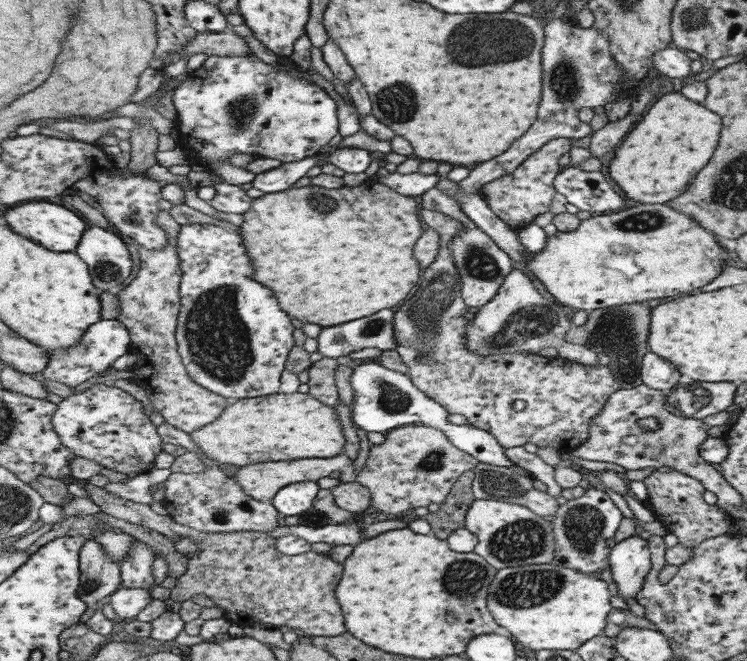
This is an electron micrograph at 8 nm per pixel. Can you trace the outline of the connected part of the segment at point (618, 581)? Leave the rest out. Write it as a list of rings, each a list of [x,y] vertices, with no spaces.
[[[629,536],[613,545],[609,551],[608,564],[611,580],[617,588],[617,596],[625,600],[635,599],[635,594],[641,590],[645,574],[651,568],[651,541]]]

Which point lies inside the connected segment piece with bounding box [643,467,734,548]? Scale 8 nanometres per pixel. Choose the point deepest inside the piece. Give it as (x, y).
(676, 498)

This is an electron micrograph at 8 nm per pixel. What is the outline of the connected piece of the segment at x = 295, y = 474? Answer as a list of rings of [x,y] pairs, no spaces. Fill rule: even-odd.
[[[341,452],[333,458],[305,458],[305,460],[293,460],[293,462],[261,462],[253,466],[243,466],[235,473],[234,478],[241,484],[243,490],[261,502],[273,502],[276,494],[285,486],[295,485],[295,482],[317,481],[325,476],[331,476],[333,472],[341,472],[339,480],[345,482],[357,481],[355,462]]]

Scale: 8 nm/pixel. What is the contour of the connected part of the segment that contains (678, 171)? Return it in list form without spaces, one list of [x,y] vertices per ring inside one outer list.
[[[679,91],[662,95],[651,104],[653,106],[645,112],[641,122],[637,122],[635,128],[631,132],[627,132],[623,144],[619,148],[616,147],[615,155],[609,162],[607,170],[609,178],[613,178],[613,182],[617,182],[617,186],[621,186],[625,198],[641,204],[663,204],[663,202],[673,200],[681,192],[685,192],[687,186],[693,182],[695,174],[707,164],[707,160],[711,158],[711,154],[715,150],[721,122],[717,118],[717,114],[707,110],[700,103],[687,100]]]

